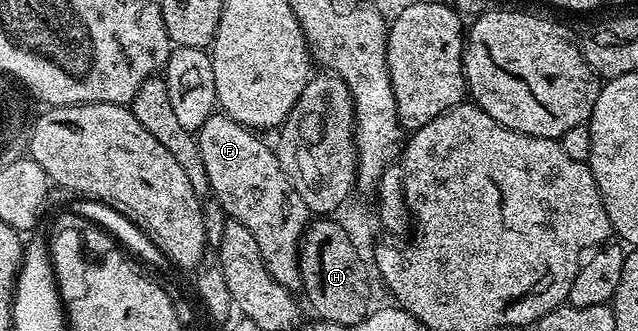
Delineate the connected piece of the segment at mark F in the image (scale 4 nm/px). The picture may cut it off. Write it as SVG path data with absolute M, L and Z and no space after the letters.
M224 112L211 113L197 131L201 163L205 163L210 192L213 197L215 193L220 207L227 212L226 216L249 227L253 239L257 239L257 247L269 275L279 277L282 274L283 286L295 291L301 285L296 276L299 271L299 243L309 224L309 211L301 195L293 191L285 171L281 171L274 148L259 137L262 136Z

